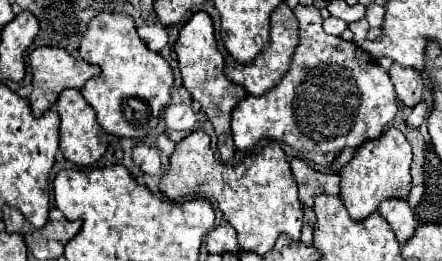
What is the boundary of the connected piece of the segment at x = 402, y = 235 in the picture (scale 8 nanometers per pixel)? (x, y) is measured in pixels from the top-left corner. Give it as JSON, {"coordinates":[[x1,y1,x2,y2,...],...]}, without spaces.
{"coordinates":[[388,200,388,202,380,204,378,212,392,226,392,230,396,234,396,240,400,244,406,244,408,238,412,238,412,234,416,230,416,220,414,220,414,214,412,214,408,202,404,202,404,200]]}

